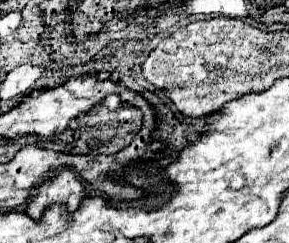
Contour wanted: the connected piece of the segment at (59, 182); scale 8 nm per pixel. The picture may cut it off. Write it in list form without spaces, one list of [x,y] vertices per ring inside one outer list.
[[[60,171],[32,191],[26,213],[32,219],[42,219],[50,205],[64,205],[68,215],[72,215],[72,211],[78,211],[84,197],[84,185],[80,179],[76,179],[72,171]]]

